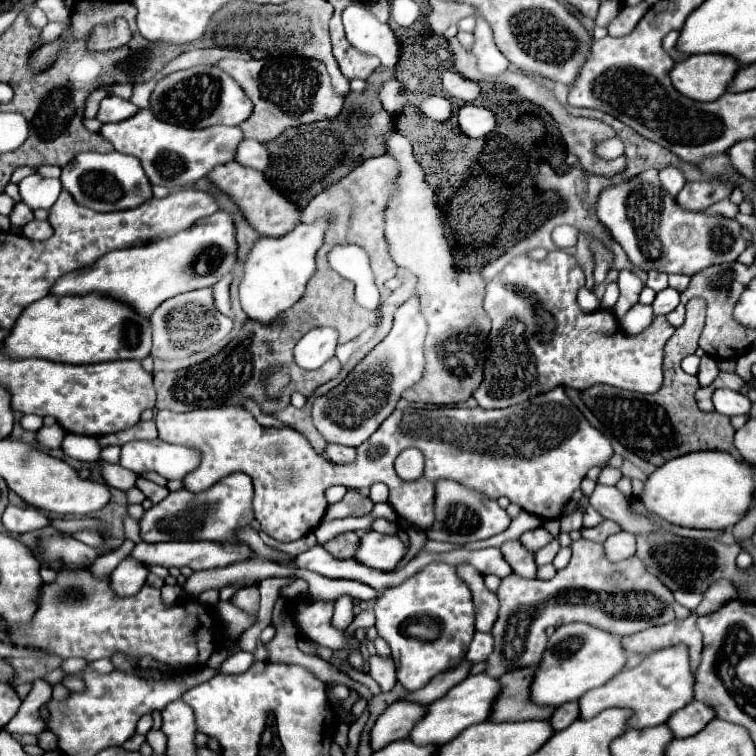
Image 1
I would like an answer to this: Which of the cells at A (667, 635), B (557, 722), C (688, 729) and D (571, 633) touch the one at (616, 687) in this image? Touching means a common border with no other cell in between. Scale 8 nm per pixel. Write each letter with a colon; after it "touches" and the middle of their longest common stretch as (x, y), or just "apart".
A: touches (674, 646)
B: touches (578, 708)
C: touches (677, 710)
D: touches (599, 686)

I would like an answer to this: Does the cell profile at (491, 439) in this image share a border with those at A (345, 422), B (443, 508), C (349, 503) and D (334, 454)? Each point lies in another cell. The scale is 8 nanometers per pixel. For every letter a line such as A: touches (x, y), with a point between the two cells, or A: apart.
A: touches (378, 428)
B: touches (459, 484)
C: touches (324, 514)
D: touches (343, 462)

